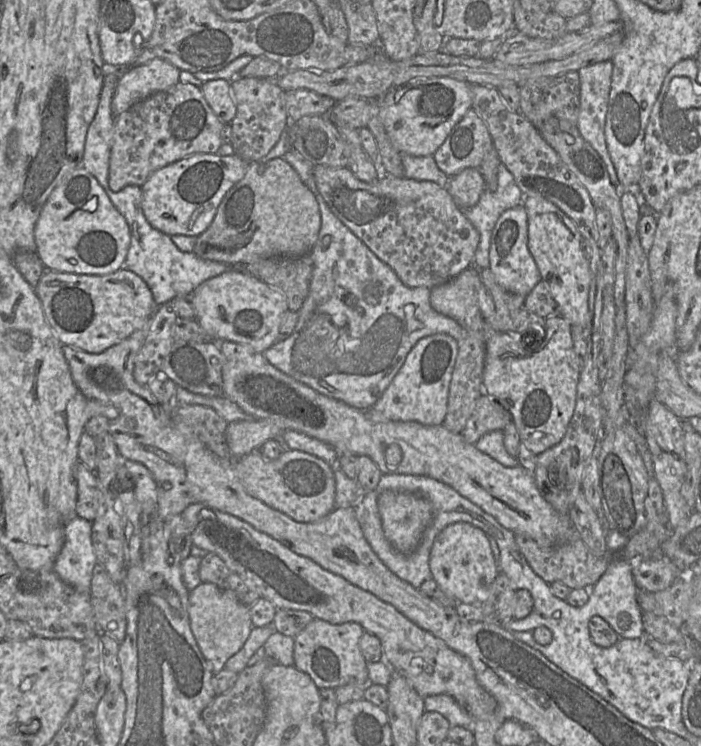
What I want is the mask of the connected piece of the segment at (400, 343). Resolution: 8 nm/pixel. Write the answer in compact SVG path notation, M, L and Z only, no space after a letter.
M292 149L282 158L296 170L315 195L321 212L321 228L318 240L310 252L313 272L309 294L297 311L298 321L294 331L287 339L277 341L263 354L275 368L320 394L340 400L351 407L368 410L381 398L401 369L408 353L420 339L442 333L453 337L459 344L466 338L467 331L454 319L432 308L430 288L411 288L403 284L395 271L337 218L317 188L312 163Z

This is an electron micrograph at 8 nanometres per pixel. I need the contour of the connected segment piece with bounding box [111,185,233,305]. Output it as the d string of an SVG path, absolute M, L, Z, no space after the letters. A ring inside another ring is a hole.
M136 185L123 188L123 192L111 194L115 208L126 219L131 235L130 247L124 267L140 276L150 288L157 305L163 305L176 297L192 295L203 282L216 277L233 266L206 260L194 252L181 251L171 236L155 229L146 219L142 210L142 190ZM117 201L117 202L116 202Z

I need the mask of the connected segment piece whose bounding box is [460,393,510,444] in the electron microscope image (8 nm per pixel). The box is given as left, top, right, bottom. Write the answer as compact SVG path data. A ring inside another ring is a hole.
M483 393L475 401L472 414L460 434L466 442L475 444L486 433L503 431L509 421L510 416L499 401Z

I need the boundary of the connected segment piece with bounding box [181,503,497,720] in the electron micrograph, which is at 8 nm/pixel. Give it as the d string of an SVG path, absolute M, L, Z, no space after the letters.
M203 503L190 504L181 514L186 521L194 545L218 555L230 570L238 574L257 591L260 597L270 601L277 609L306 611L314 618L331 624L356 622L366 632L379 638L383 649L383 659L393 671L402 674L420 696L427 697L437 694L452 696L473 720L487 718L495 711L497 701L480 686L470 661L451 649L442 639L417 626L390 603L353 585L342 576L324 569L312 559L293 552L271 536L256 530L249 523L231 514L221 512Z

